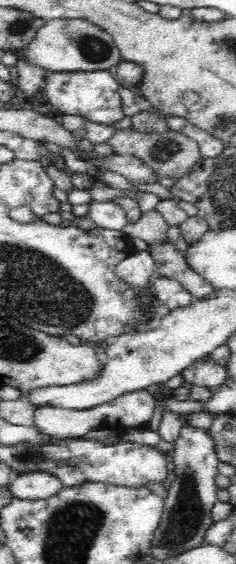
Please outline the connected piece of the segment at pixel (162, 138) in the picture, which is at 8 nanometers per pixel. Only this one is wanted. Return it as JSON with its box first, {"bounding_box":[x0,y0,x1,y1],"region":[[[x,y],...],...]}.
{"bounding_box":[107,126,202,180],"region":[[[130,126],[128,129],[115,130],[113,135],[107,139],[107,142],[112,147],[113,153],[131,155],[140,159],[159,177],[171,177],[176,180],[189,175],[193,171],[195,163],[202,158],[199,144],[194,139],[171,128],[162,132],[142,132]]]}

